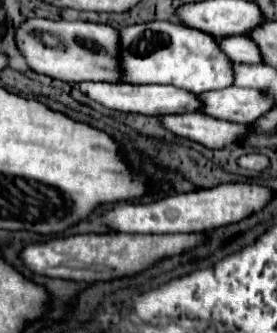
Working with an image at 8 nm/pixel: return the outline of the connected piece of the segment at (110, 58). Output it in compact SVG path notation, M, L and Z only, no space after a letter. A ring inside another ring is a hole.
M30 19L16 31L16 41L36 73L66 83L120 83L120 33L110 25Z

